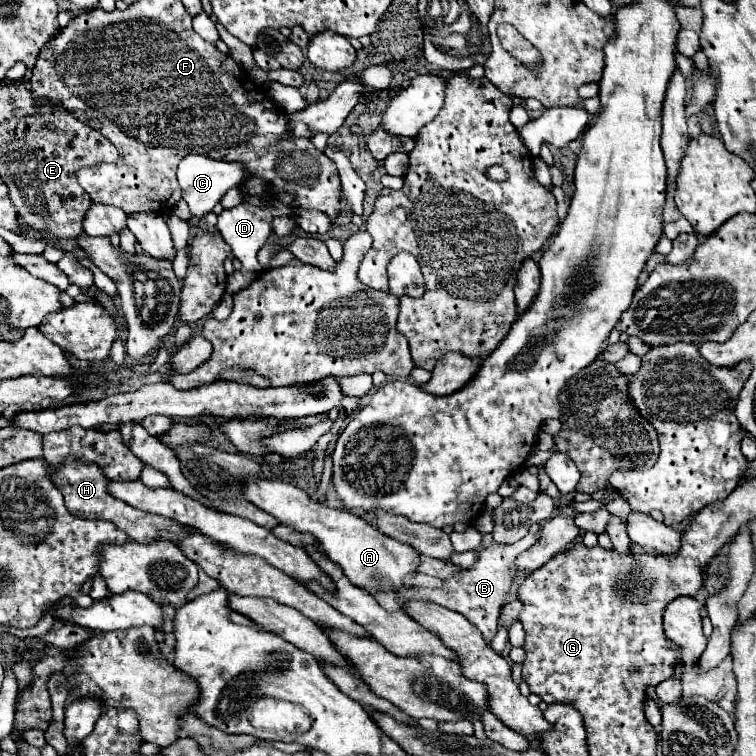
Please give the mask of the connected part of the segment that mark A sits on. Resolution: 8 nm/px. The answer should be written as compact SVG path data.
M260 476L246 478L246 500L258 506L260 510L272 514L280 524L296 530L308 532L316 538L322 552L342 568L344 576L358 588L366 590L368 594L376 592L398 592L406 588L404 578L408 574L418 572L420 554L406 546L406 542L398 542L386 534L382 534L376 526L368 524L364 518L338 508L328 508L326 504L318 504L306 496L300 488L280 482L280 480L266 480Z

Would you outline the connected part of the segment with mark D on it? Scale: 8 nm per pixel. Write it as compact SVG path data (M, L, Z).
M242 202L242 204L234 206L234 208L224 210L218 216L216 226L218 226L222 238L230 244L234 256L242 262L242 272L244 274L232 274L232 276L228 276L228 282L226 282L226 292L236 294L238 290L242 290L244 286L250 284L250 276L256 276L258 272L262 272L262 266L256 260L256 254L266 244L266 240L268 240L268 236L272 232L272 214L270 214L270 210L266 206L252 206L248 202Z

